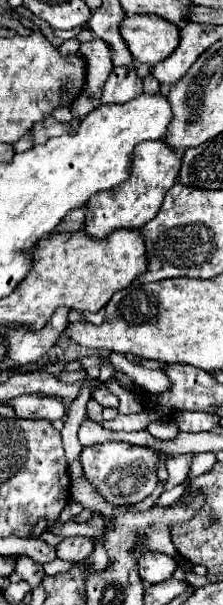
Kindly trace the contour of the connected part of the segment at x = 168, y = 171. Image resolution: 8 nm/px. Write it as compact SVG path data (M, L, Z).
M164 139L142 141L142 145L134 149L132 161L134 165L130 165L130 177L122 181L122 185L116 185L110 191L96 193L88 201L84 231L96 239L104 239L116 229L140 229L142 225L146 225L162 207L164 195L172 187L172 183L178 179L178 169L182 167L180 153L174 153L174 149L166 149Z

